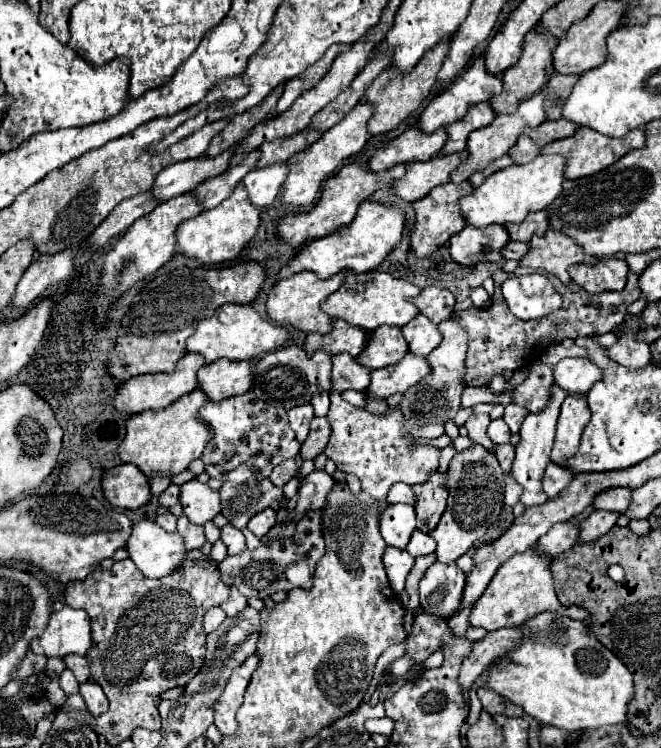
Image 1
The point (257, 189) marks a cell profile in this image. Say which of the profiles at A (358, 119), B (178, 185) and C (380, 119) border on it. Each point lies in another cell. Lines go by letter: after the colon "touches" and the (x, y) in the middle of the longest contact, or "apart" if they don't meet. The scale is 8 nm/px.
A: touches (283, 181)
B: apart
C: apart

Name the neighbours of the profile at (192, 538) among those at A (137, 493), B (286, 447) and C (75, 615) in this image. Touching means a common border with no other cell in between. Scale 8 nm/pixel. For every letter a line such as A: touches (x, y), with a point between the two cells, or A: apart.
A: apart
B: apart
C: apart

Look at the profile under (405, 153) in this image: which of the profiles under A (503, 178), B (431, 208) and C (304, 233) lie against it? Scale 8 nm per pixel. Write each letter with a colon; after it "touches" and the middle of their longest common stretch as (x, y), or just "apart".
A: apart
B: apart
C: touches (384, 168)

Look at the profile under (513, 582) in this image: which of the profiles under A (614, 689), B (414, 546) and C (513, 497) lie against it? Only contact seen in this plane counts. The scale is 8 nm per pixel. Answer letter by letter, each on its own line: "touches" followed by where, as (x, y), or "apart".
A: touches (557, 614)
B: apart
C: apart

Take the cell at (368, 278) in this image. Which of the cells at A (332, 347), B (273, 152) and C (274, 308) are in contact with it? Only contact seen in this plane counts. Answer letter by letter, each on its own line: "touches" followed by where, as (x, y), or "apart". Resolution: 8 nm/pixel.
A: touches (352, 324)
B: apart
C: touches (330, 294)

